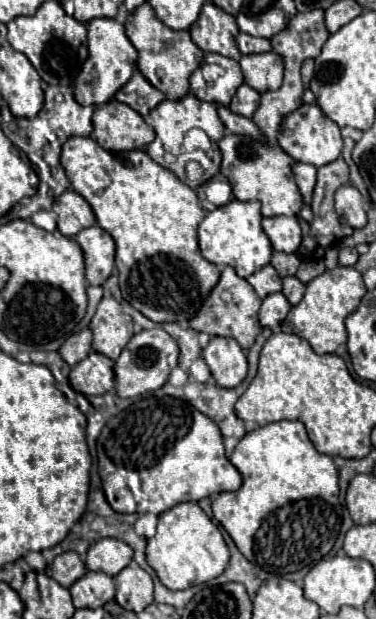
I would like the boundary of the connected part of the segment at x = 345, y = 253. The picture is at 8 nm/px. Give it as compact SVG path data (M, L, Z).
M339 248L339 264L343 266L353 266L357 262L359 254L355 248Z

